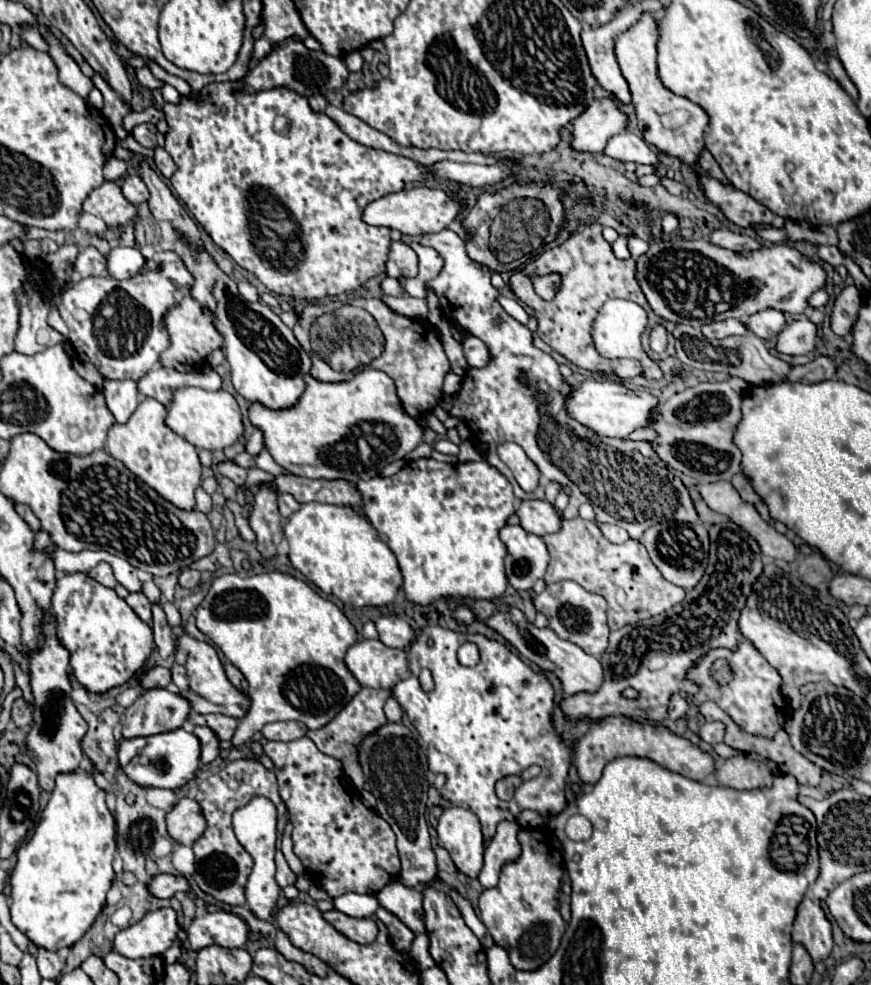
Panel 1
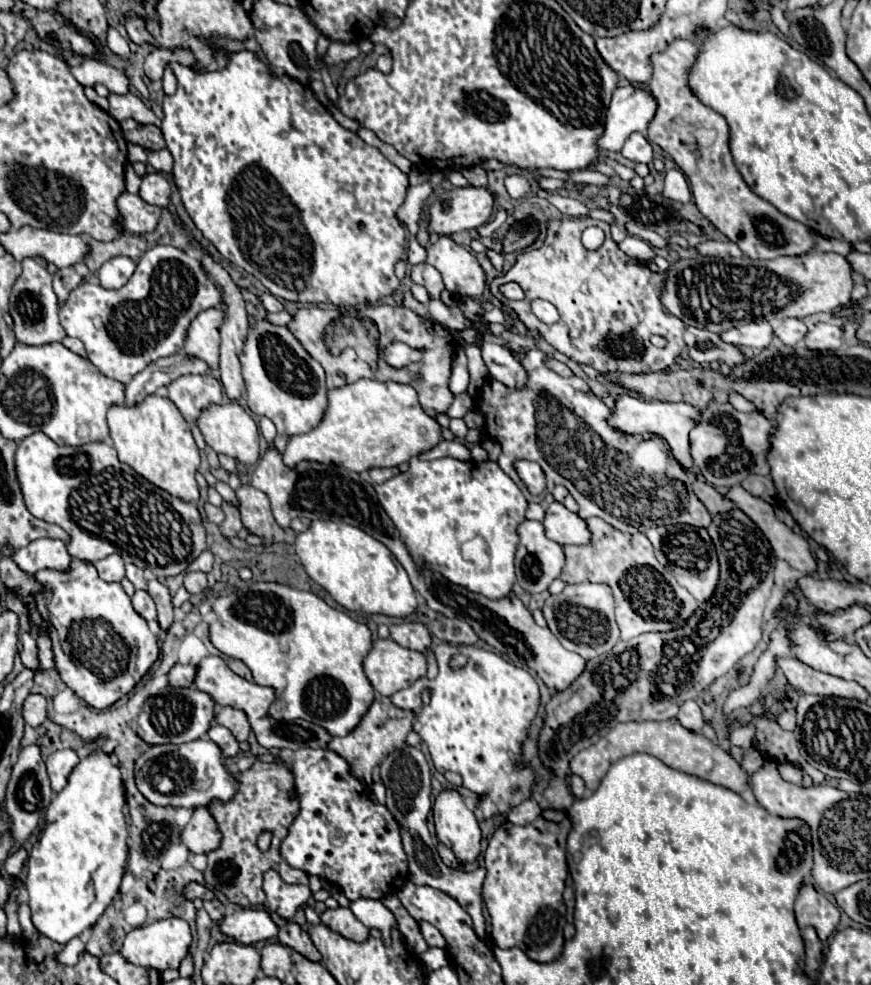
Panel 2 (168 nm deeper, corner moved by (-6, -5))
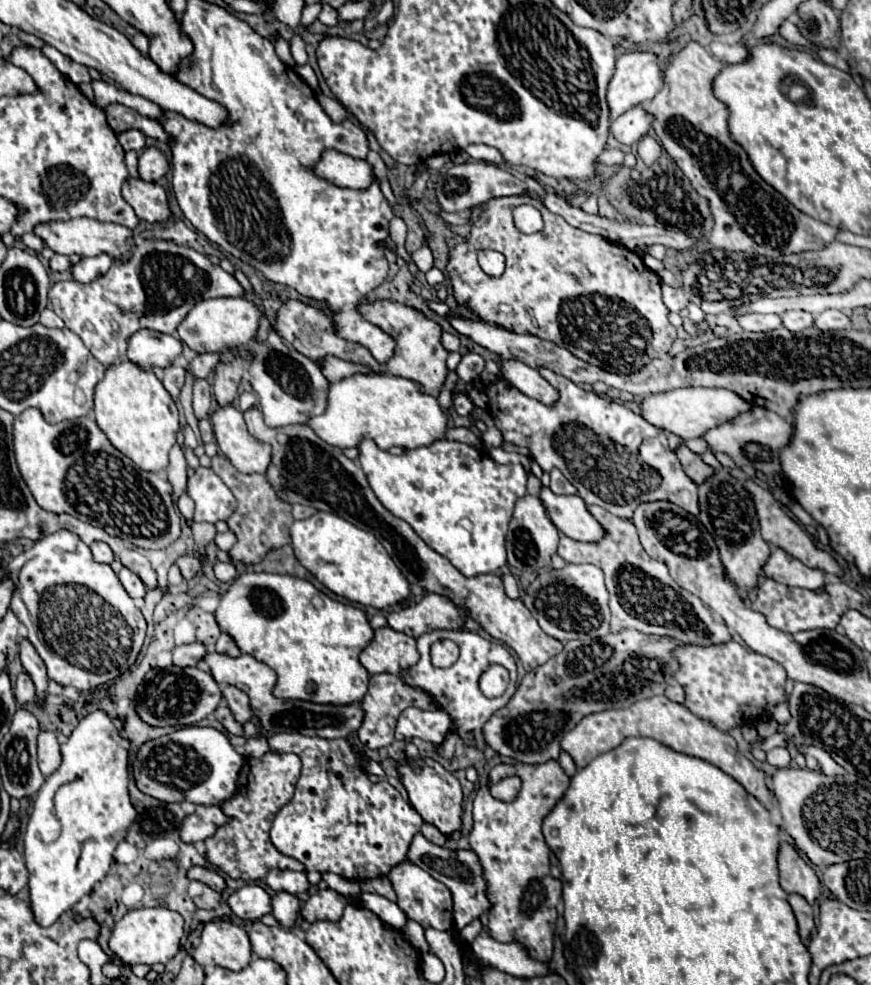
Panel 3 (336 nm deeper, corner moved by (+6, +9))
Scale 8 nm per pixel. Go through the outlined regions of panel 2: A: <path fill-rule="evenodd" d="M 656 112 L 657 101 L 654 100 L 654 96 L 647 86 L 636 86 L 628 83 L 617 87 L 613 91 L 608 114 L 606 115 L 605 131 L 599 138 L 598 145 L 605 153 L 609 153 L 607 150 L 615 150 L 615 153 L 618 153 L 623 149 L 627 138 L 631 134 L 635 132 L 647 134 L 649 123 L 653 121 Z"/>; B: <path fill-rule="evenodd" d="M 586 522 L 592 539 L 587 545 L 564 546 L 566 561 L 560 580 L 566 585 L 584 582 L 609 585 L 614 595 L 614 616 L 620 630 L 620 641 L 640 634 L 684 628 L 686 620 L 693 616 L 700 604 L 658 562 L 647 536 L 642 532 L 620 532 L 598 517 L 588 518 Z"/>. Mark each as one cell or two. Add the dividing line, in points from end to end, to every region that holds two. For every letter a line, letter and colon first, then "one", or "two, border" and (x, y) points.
A: one
B: one

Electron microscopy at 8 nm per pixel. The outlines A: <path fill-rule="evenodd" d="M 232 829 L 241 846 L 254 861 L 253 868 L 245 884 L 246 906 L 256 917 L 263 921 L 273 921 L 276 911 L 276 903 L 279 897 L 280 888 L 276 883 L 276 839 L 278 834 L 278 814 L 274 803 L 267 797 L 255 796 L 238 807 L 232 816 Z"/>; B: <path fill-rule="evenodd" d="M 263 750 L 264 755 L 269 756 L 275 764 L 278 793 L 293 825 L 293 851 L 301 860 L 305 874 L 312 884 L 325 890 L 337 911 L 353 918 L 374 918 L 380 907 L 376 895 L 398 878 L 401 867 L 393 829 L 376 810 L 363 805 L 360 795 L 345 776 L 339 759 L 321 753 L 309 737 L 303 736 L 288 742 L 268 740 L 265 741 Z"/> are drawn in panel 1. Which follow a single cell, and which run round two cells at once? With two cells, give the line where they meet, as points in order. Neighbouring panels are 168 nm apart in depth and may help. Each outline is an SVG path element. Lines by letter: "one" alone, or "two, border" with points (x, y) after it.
A: one
B: two, border (375, 895), (350, 891), (331, 899)

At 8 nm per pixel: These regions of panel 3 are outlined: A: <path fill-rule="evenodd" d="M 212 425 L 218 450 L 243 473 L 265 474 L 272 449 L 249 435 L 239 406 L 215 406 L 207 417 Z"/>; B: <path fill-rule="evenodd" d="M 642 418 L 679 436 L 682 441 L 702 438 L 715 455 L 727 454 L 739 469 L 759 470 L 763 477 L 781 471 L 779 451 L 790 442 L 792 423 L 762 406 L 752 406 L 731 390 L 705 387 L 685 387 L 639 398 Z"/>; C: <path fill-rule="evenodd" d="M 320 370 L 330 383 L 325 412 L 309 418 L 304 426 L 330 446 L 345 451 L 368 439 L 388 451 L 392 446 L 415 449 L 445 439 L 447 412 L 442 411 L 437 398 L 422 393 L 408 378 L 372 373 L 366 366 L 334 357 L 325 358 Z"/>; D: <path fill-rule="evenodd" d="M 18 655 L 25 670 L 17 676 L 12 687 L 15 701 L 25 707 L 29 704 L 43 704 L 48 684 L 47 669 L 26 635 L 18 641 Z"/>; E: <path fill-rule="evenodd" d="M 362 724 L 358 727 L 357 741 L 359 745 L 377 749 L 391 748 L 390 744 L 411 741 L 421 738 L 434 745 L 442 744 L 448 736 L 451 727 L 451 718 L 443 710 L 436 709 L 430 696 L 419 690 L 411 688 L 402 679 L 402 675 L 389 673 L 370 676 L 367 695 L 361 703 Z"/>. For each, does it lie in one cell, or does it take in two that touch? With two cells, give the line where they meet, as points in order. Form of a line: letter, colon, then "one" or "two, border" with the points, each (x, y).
A: one
B: two, border (752, 406), (707, 429), (701, 435), (702, 437)
C: two, border (370, 372), (351, 373), (330, 383)
D: two, border (24, 672), (30, 677), (34, 685), (36, 702)
E: two, border (435, 709), (407, 707), (396, 719), (393, 733), (395, 742)

